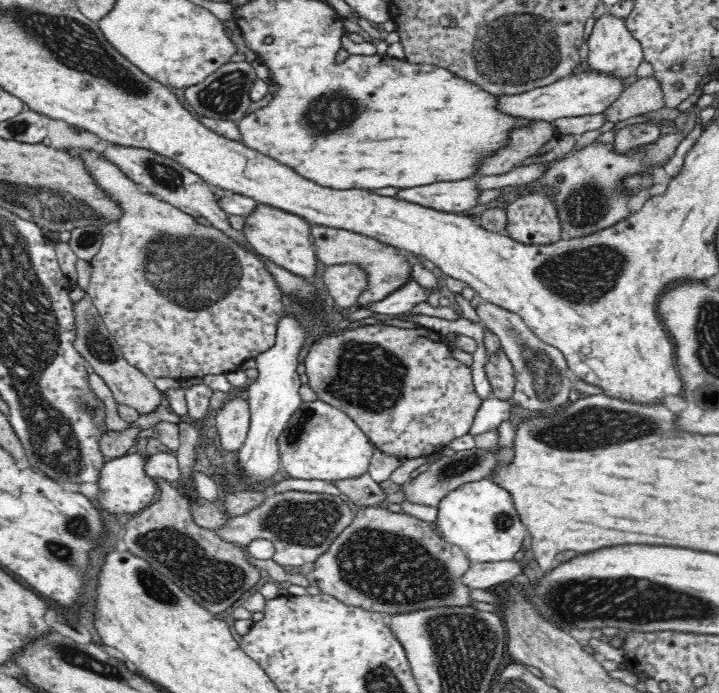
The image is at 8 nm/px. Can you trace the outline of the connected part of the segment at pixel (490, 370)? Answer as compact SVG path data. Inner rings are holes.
M501 346L493 353L488 354L484 370L492 387L491 396L493 398L508 402L510 398L514 397L516 389L514 366Z

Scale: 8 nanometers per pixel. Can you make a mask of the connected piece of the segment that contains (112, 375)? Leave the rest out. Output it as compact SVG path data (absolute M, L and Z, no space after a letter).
M84 297L79 302L74 303L74 310L76 311L76 323L78 323L79 330L75 344L76 349L94 368L95 373L105 381L116 402L132 406L134 410L138 410L140 416L154 414L156 408L162 406L162 394L154 385L153 380L126 361L120 345L104 326L99 312L94 308L90 299Z

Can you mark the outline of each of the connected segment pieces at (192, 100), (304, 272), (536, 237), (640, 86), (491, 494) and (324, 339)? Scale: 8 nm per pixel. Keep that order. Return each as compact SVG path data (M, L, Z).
M245 61L230 62L207 76L200 84L185 89L184 97L188 104L202 116L208 116L208 118L214 118L214 120L237 122L242 116L248 114L248 110L252 106L253 100L250 98L250 90L258 79L250 63Z
M261 203L250 216L246 216L246 226L243 231L258 253L289 270L292 274L308 280L316 274L316 266L318 266L317 254L310 242L310 228L310 223L304 218Z
M536 191L520 196L510 203L508 209L508 230L513 239L528 244L558 242L561 237L558 205L552 191Z
M652 76L639 78L603 114L605 122L620 122L636 115L659 110L665 106L658 81Z
M491 479L462 484L437 507L434 526L446 541L459 546L471 562L512 560L528 534L510 492Z
M390 322L380 325L364 325L360 328L350 328L350 330L338 329L338 332L328 330L328 334L326 334L326 330L322 330L322 334L318 334L316 340L308 348L308 354L304 358L304 370L306 370L308 377L308 386L318 395L318 400L347 414L381 453L400 457L402 460L417 459L421 461L422 457L428 457L430 454L443 449L445 444L450 444L452 440L468 434L474 422L476 411L482 402L472 383L470 368L453 358L451 350L452 348L447 345L444 336L421 326Z

